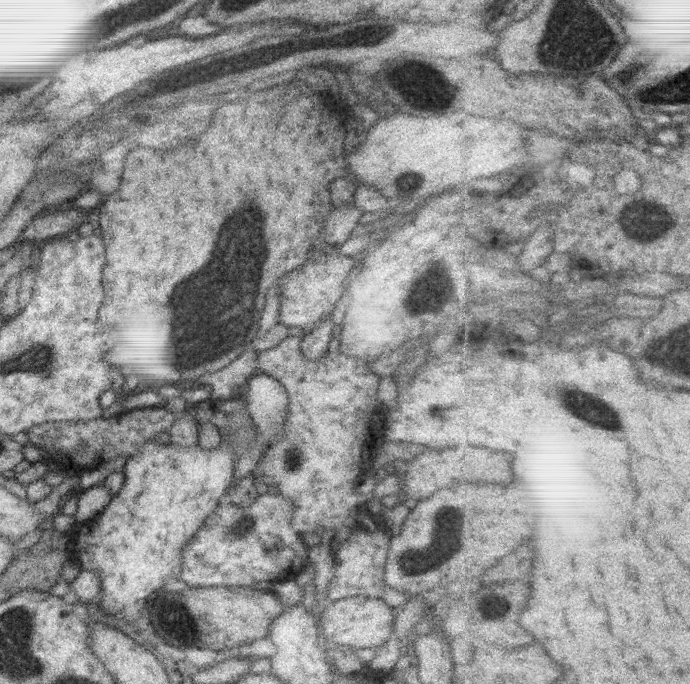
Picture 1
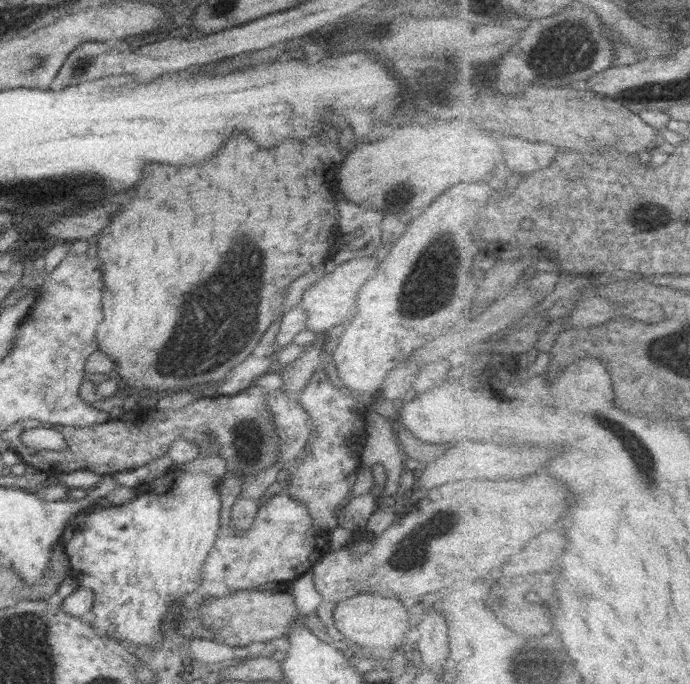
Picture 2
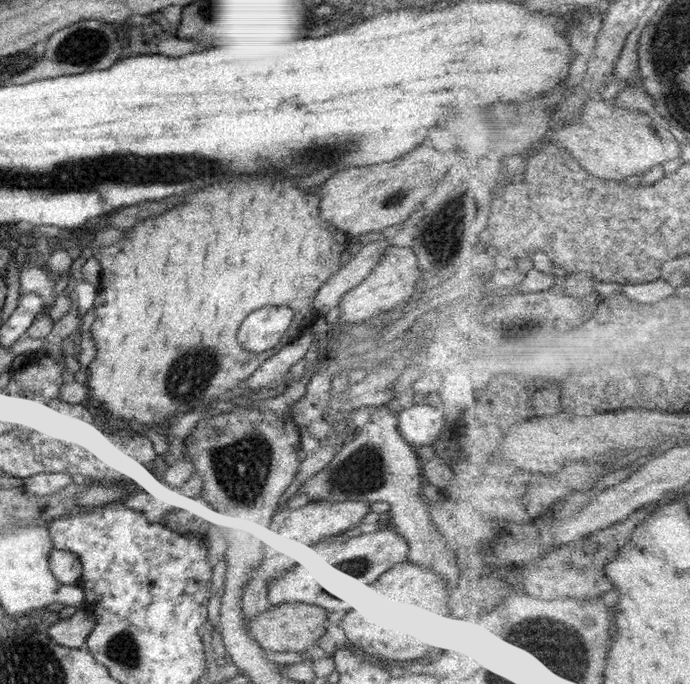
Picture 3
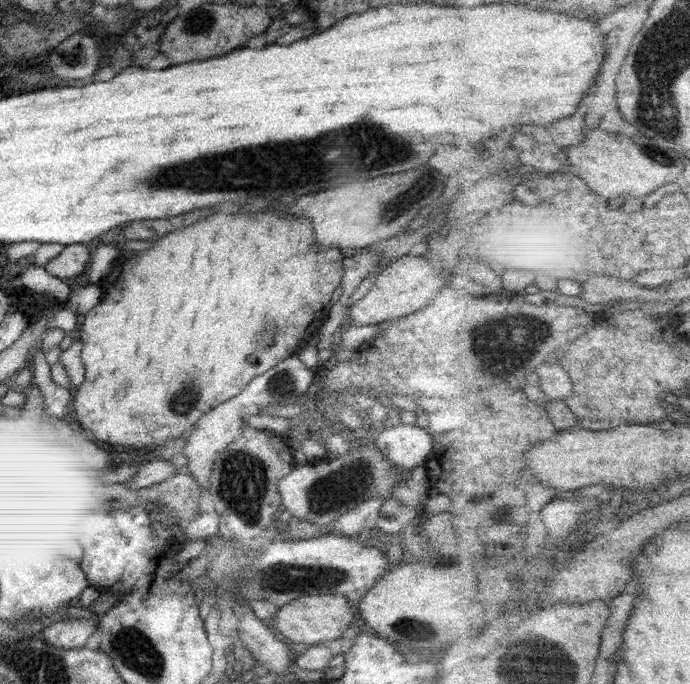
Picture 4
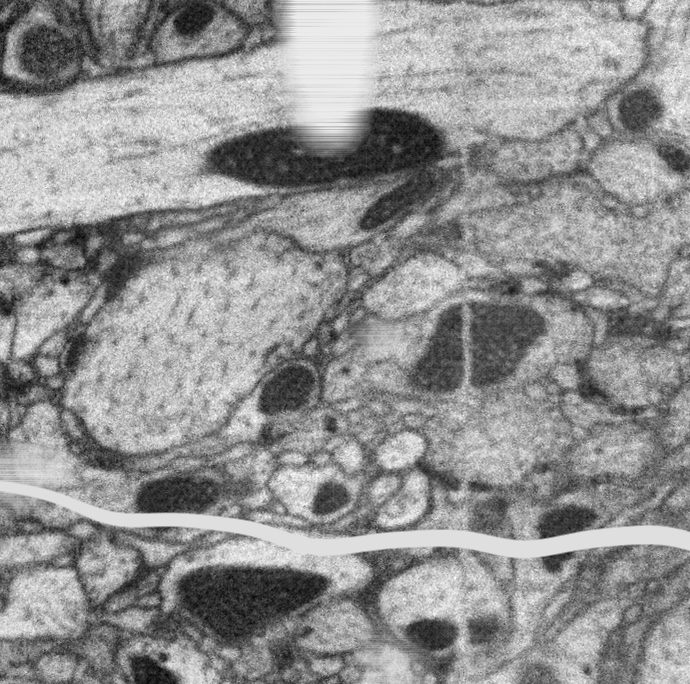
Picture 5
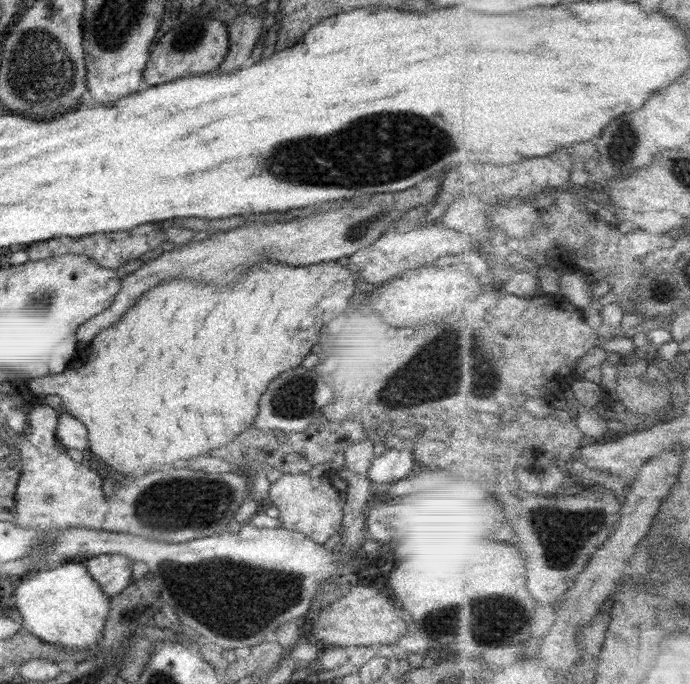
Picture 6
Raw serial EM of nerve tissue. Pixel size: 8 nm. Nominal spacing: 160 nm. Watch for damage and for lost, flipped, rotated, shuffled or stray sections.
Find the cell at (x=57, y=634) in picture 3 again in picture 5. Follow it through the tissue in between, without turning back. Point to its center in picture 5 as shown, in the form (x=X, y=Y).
(x=57, y=668)

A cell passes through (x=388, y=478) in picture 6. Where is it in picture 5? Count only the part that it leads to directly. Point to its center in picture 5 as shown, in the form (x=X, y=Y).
(x=398, y=451)

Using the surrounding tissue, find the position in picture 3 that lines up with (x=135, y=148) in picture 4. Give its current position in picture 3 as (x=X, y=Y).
(x=140, y=137)

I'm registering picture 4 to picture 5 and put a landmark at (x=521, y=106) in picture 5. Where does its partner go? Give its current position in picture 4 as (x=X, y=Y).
(x=521, y=112)

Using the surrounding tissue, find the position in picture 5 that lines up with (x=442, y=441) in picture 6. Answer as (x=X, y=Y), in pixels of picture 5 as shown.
(x=442, y=435)

